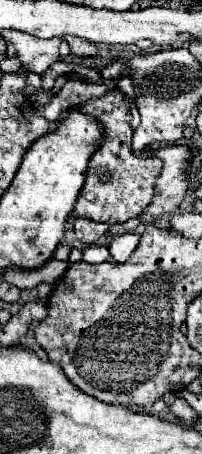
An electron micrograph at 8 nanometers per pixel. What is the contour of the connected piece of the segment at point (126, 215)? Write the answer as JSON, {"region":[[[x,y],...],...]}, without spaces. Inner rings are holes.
{"region":[[[119,88],[107,90],[101,98],[97,100],[87,100],[85,104],[79,106],[83,114],[93,114],[93,118],[101,124],[103,128],[103,142],[89,158],[89,166],[85,172],[85,184],[79,192],[77,204],[75,204],[75,214],[91,218],[95,222],[105,222],[105,224],[117,224],[117,222],[127,222],[129,218],[141,214],[145,206],[149,206],[153,198],[153,188],[157,182],[157,174],[161,172],[163,162],[153,156],[153,158],[139,158],[131,150],[131,108],[125,102],[125,92]]]}

